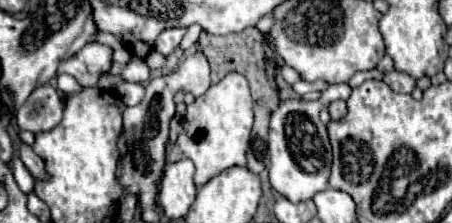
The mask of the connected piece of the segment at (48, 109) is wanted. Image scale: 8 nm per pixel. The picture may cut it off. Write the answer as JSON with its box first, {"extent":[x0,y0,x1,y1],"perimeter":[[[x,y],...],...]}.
{"extent":[17,87,63,133],"perimeter":[[[37,87],[25,105],[17,111],[17,125],[31,133],[43,133],[57,127],[63,119],[61,97],[55,87]]]}

